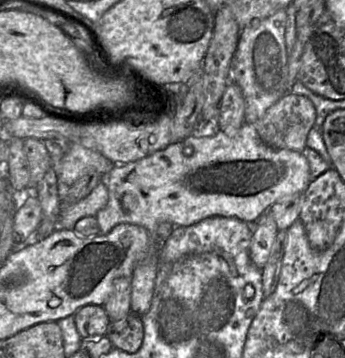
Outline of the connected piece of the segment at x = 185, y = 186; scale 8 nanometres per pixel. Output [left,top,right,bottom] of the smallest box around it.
[53,123,311,316]

